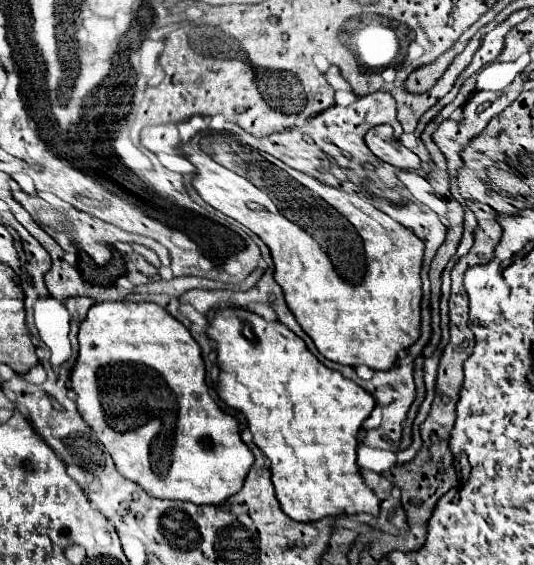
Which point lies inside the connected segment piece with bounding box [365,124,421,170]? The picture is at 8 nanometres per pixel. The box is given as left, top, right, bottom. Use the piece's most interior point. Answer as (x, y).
(381, 142)

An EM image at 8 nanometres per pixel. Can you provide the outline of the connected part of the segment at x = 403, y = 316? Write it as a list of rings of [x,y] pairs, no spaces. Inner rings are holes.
[[[197,136],[187,144],[181,144],[181,154],[197,168],[193,178],[197,194],[211,208],[241,222],[267,244],[275,264],[275,282],[283,288],[291,314],[327,360],[345,366],[365,364],[373,370],[389,370],[395,364],[397,352],[409,348],[419,338],[419,270],[425,246],[411,230],[403,228],[403,224],[373,208],[357,194],[331,188],[299,170],[289,168],[271,154],[267,154],[265,162],[265,158],[259,158],[261,154],[257,150],[245,144],[241,144],[241,156],[227,158],[227,168],[217,164],[199,148]],[[297,228],[309,234],[313,244],[297,244]]]

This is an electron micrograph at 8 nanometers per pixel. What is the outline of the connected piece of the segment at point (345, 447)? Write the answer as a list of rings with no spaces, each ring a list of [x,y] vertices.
[[[219,308],[213,312],[213,318],[209,320],[209,328],[207,328],[207,336],[217,342],[217,366],[219,366],[219,380],[217,380],[217,396],[229,406],[229,408],[235,408],[239,412],[245,414],[247,418],[247,426],[253,434],[253,442],[259,446],[259,450],[265,452],[265,456],[269,458],[271,462],[271,482],[275,486],[275,494],[277,494],[277,500],[281,504],[281,510],[293,518],[293,520],[299,520],[299,522],[313,522],[313,520],[321,520],[321,518],[327,518],[327,516],[341,516],[341,514],[361,514],[361,512],[371,512],[371,514],[379,514],[379,500],[377,496],[371,492],[371,488],[365,486],[363,478],[359,476],[359,468],[355,464],[357,460],[357,438],[355,434],[359,432],[361,428],[361,422],[371,414],[373,406],[375,406],[375,400],[363,390],[359,388],[355,382],[351,382],[349,378],[343,378],[339,372],[335,370],[329,370],[327,366],[323,366],[305,346],[305,342],[295,336],[287,326],[279,324],[277,320],[275,322],[267,322],[263,320],[261,316],[249,312],[249,310],[243,310],[243,308]]]

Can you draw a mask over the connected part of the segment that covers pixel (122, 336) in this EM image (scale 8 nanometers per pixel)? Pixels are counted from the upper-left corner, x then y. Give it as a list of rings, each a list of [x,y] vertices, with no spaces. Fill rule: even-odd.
[[[99,302],[89,308],[77,338],[79,356],[71,368],[77,410],[125,478],[137,482],[155,498],[193,504],[223,504],[241,490],[253,464],[253,454],[239,438],[237,420],[225,414],[211,398],[205,386],[201,348],[181,322],[151,302]]]

